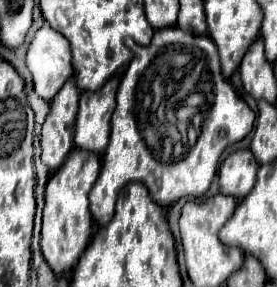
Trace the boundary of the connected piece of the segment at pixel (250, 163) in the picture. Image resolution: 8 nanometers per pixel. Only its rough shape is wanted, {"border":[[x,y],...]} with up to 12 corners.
{"border":[[249,150],[227,156],[219,170],[221,194],[243,200],[259,164]]}

